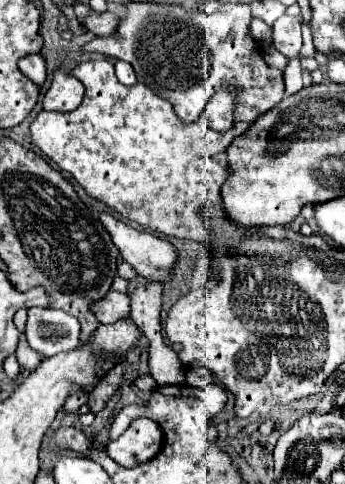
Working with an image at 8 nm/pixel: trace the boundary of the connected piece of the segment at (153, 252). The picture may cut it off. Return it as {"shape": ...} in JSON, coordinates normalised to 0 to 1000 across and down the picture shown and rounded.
{"shape":[[[299,434],[287,442],[287,455],[310,475],[333,508],[345,512],[357,537],[368,537],[403,570],[426,574],[426,579],[449,579],[449,583],[472,583],[484,587],[490,574],[496,574],[496,558],[501,558],[501,545],[513,541],[513,517],[496,517],[496,504],[478,496],[478,492],[449,492],[449,483],[435,483],[423,477],[397,475],[351,455],[339,455],[333,446],[322,446],[310,434]]]}

